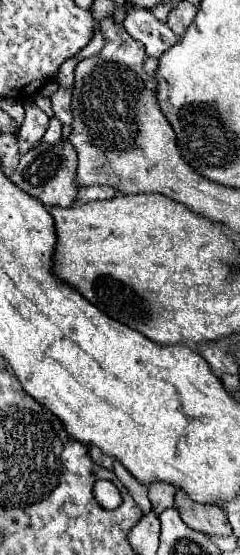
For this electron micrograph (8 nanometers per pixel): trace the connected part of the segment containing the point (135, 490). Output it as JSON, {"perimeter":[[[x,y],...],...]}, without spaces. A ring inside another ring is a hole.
{"perimeter":[[[115,460],[113,472],[117,474],[119,482],[129,490],[129,494],[133,496],[133,500],[137,502],[137,506],[139,506],[143,512],[151,512],[151,502],[149,502],[149,498],[147,498],[147,486],[139,484],[139,482],[127,472],[127,468],[125,468],[121,462],[117,462],[117,460]]]}

